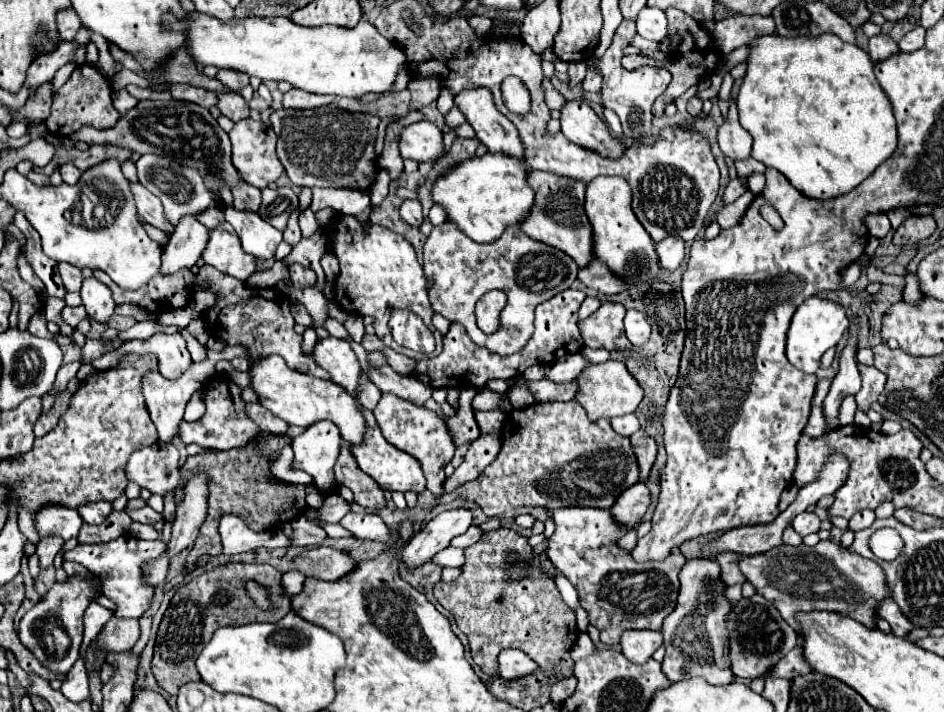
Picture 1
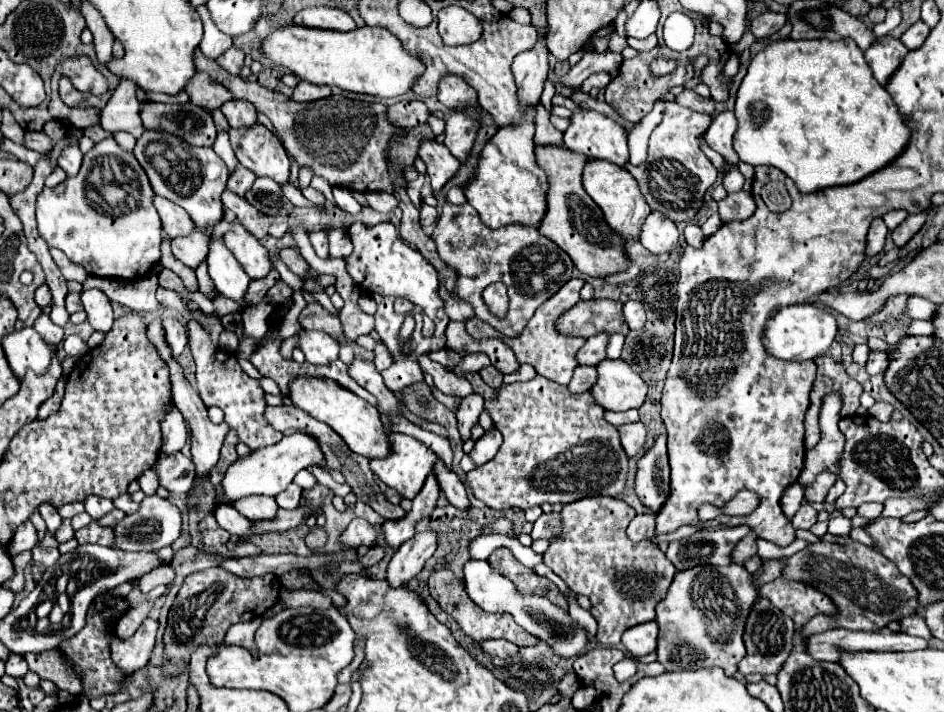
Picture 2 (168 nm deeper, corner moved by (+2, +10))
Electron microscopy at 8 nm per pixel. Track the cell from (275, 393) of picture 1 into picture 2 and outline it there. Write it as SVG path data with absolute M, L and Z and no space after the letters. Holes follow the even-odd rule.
M296 378L290 384L290 390L292 390L290 400L296 408L328 424L336 434L340 434L340 438L344 438L346 446L352 448L356 454L376 460L376 458L386 458L392 452L388 434L384 432L384 424L380 422L380 412L366 400L352 394L350 390L344 390L332 380L320 380L320 378Z

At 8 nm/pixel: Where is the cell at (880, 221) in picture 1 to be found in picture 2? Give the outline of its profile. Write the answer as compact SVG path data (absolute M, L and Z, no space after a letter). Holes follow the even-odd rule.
M876 218L870 226L870 232L868 232L868 246L866 246L866 258L872 258L876 254L882 252L884 248L884 242L886 242L886 234L888 234L888 228L884 224L882 218Z

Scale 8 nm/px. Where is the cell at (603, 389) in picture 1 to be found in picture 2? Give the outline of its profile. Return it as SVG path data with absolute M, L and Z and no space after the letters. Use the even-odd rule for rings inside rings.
M608 360L596 366L598 382L590 390L596 402L604 410L624 412L630 408L640 408L646 400L648 386L646 382L632 372L624 360Z

